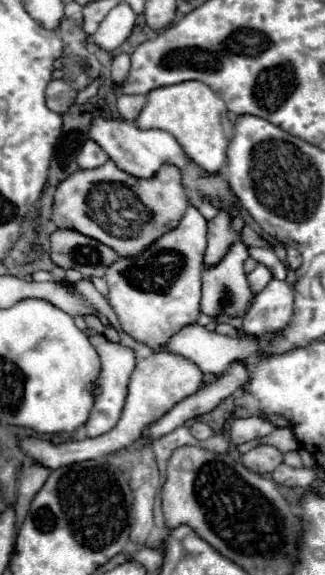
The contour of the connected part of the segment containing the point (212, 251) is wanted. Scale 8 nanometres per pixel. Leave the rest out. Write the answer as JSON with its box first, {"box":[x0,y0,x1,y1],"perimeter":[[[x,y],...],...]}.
{"box":[204,211,238,265],"perimeter":[[[218,211],[218,215],[208,221],[208,251],[204,255],[204,263],[216,265],[236,239],[238,235],[230,231],[230,215],[226,211]]]}

